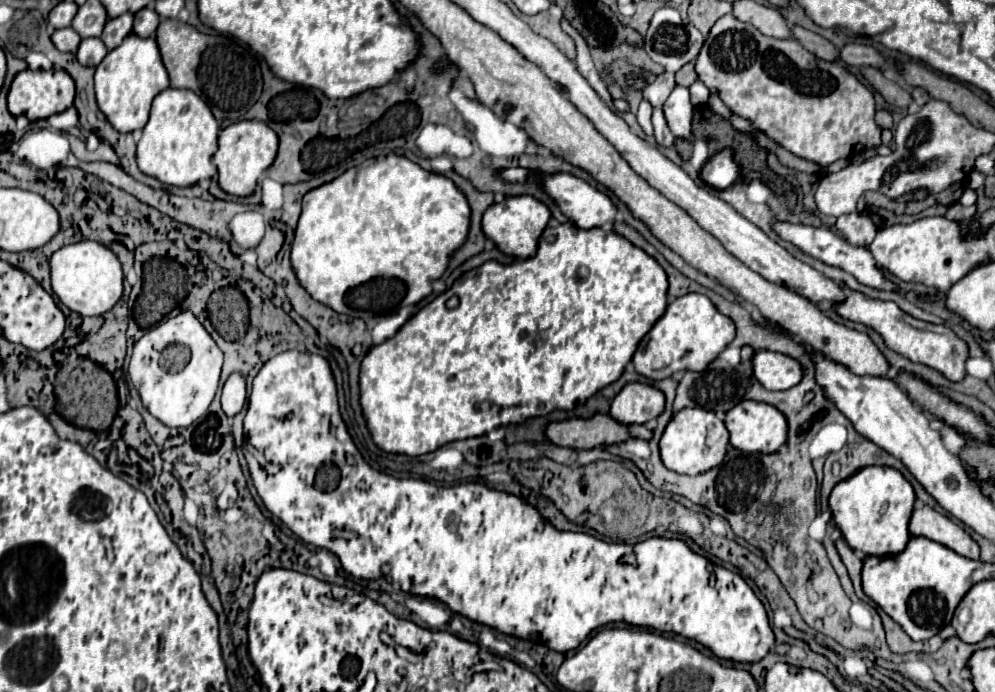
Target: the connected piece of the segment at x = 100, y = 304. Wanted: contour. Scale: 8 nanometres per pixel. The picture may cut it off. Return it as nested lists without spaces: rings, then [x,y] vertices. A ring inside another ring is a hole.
[[[84,240],[56,250],[50,258],[52,290],[60,302],[80,316],[100,316],[122,298],[122,266],[106,246]]]

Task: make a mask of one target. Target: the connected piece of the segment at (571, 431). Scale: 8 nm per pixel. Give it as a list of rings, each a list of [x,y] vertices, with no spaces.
[[[596,414],[590,420],[572,418],[564,422],[552,422],[546,428],[546,436],[550,442],[574,448],[574,450],[592,450],[598,446],[620,444],[630,438],[650,440],[652,430],[644,424],[620,424],[608,414]]]

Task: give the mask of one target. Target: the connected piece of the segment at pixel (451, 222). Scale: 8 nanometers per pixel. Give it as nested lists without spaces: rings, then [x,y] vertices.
[[[396,154],[378,156],[378,158],[364,160],[360,166],[354,166],[354,168],[346,170],[336,180],[332,180],[332,182],[320,186],[320,188],[314,188],[304,196],[304,200],[302,200],[302,216],[300,216],[300,222],[296,226],[296,236],[294,236],[294,244],[292,244],[292,266],[294,266],[294,272],[296,272],[298,280],[300,280],[300,284],[304,284],[304,288],[308,290],[308,294],[314,300],[320,300],[322,304],[326,304],[332,310],[336,310],[340,314],[346,314],[346,316],[364,318],[364,320],[366,318],[378,318],[380,314],[392,314],[392,312],[396,312],[396,310],[400,310],[404,306],[414,306],[416,302],[426,298],[432,292],[432,282],[438,280],[444,274],[452,254],[468,238],[468,230],[470,230],[470,206],[468,206],[468,200],[462,194],[462,190],[450,178],[446,178],[442,174],[426,172],[418,164],[408,160],[406,156],[396,156]]]

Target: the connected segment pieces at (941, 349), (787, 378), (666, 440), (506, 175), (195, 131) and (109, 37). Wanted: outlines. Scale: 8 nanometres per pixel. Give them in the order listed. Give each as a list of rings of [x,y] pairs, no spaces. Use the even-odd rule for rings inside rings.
[[[854,290],[848,292],[844,302],[834,304],[834,312],[844,320],[852,320],[852,322],[870,326],[872,330],[876,330],[884,338],[884,342],[890,350],[894,350],[896,354],[900,354],[912,362],[920,362],[920,364],[926,364],[930,368],[936,368],[952,382],[960,382],[966,376],[964,362],[968,358],[968,346],[964,340],[960,340],[946,326],[918,320],[918,318],[902,312],[894,302],[874,300],[874,298],[864,296],[862,292],[854,292]]]
[[[756,352],[752,366],[754,376],[768,390],[788,390],[800,384],[804,376],[804,370],[798,360],[778,352]]]
[[[684,408],[678,414],[674,414],[670,424],[666,426],[660,438],[660,456],[666,468],[678,474],[698,476],[702,472],[712,470],[724,460],[728,444],[730,444],[730,432],[724,426],[724,422],[716,418],[714,412],[702,408]]]
[[[506,168],[506,170],[500,170],[500,176],[508,182],[524,182],[530,176],[530,172],[524,168]]]
[[[166,88],[154,98],[150,120],[142,130],[136,150],[138,168],[144,174],[170,186],[188,188],[216,174],[216,166],[210,162],[216,150],[218,122],[200,96],[196,96],[192,90]]]
[[[130,12],[108,20],[108,24],[102,32],[102,40],[108,50],[114,50],[116,46],[120,46],[122,40],[132,32],[132,20],[134,20],[134,16]]]

